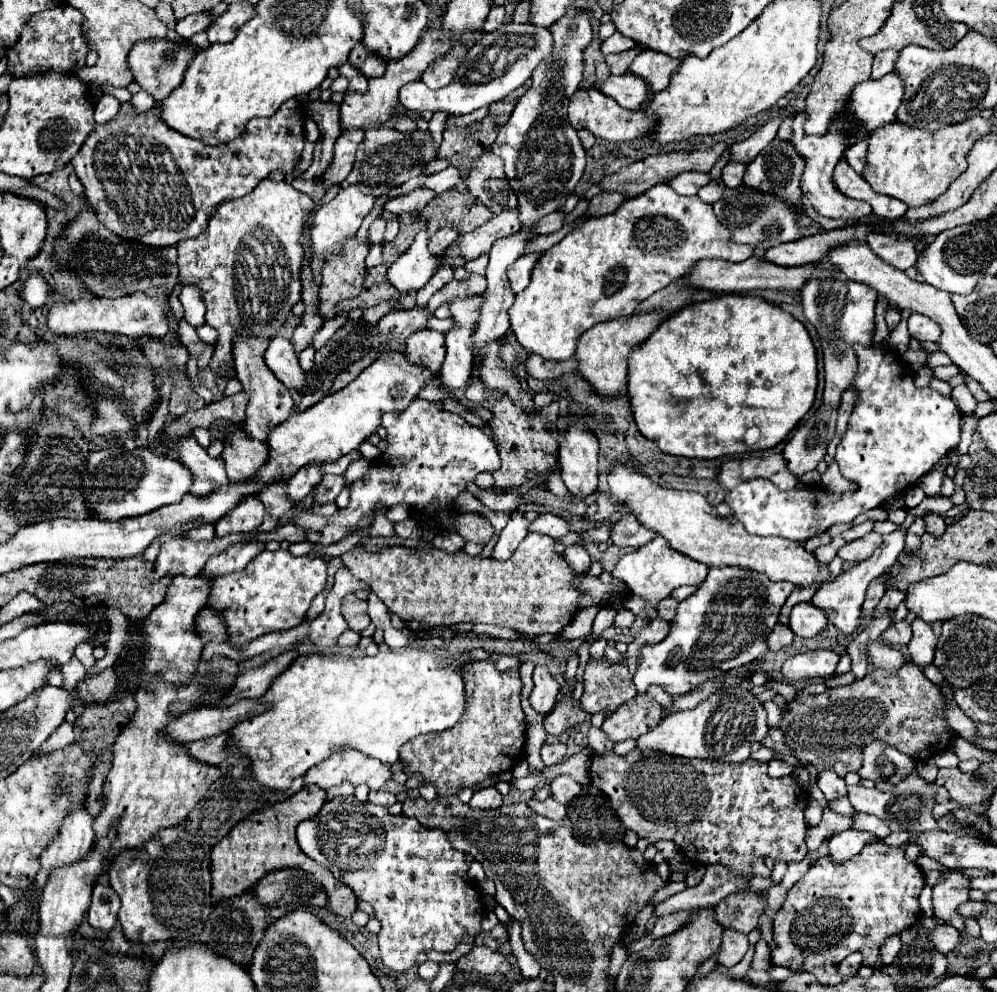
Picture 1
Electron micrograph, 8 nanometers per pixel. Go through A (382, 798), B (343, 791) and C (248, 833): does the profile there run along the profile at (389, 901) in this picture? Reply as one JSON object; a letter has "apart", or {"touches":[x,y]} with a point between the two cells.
{"A":{"touches":[377,804]},"B":{"touches":[339,798]},"C":{"touches":[317,861]}}

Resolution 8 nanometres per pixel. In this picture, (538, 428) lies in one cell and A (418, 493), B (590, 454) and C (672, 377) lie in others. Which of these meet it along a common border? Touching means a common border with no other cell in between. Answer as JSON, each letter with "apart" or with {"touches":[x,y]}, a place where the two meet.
{"A":{"touches":[499,458]},"B":{"touches":[557,458]},"C":"apart"}

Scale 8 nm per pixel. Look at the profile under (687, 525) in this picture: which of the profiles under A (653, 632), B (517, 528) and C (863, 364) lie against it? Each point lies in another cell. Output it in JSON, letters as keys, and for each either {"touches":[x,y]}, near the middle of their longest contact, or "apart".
{"A":"apart","B":"apart","C":{"touches":[763,535]}}

